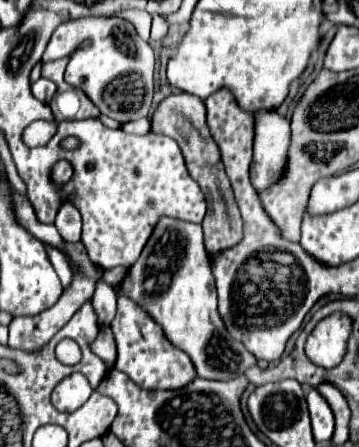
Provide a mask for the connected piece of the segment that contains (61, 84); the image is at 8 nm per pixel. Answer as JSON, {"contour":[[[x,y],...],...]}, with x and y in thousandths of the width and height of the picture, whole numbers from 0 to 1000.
{"contour":[[[142,136],[142,141],[120,141],[120,154],[114,154],[114,172],[131,172],[131,177],[153,181],[159,195],[164,195],[164,204],[192,204],[192,199],[198,199],[198,195],[175,181],[181,141],[187,141],[187,136]]]}

